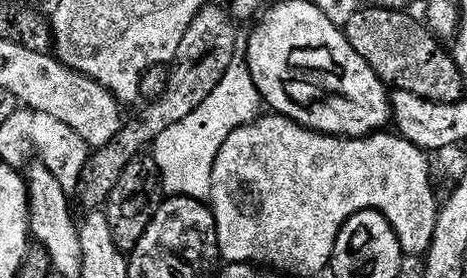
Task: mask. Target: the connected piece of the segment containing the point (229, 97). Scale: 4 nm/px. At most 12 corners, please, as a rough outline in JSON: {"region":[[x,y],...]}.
{"region":[[240,48],[152,157],[171,197],[207,201],[228,136],[262,99]]}

